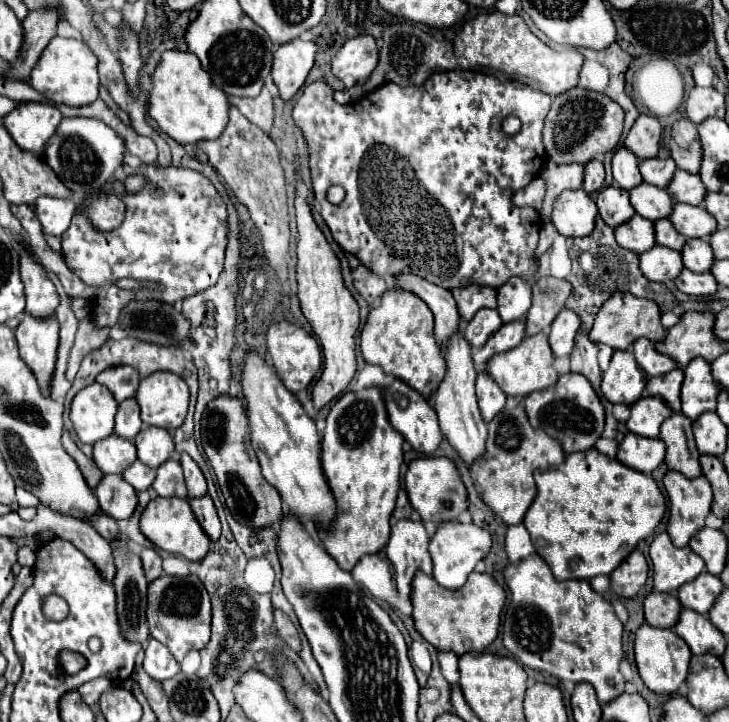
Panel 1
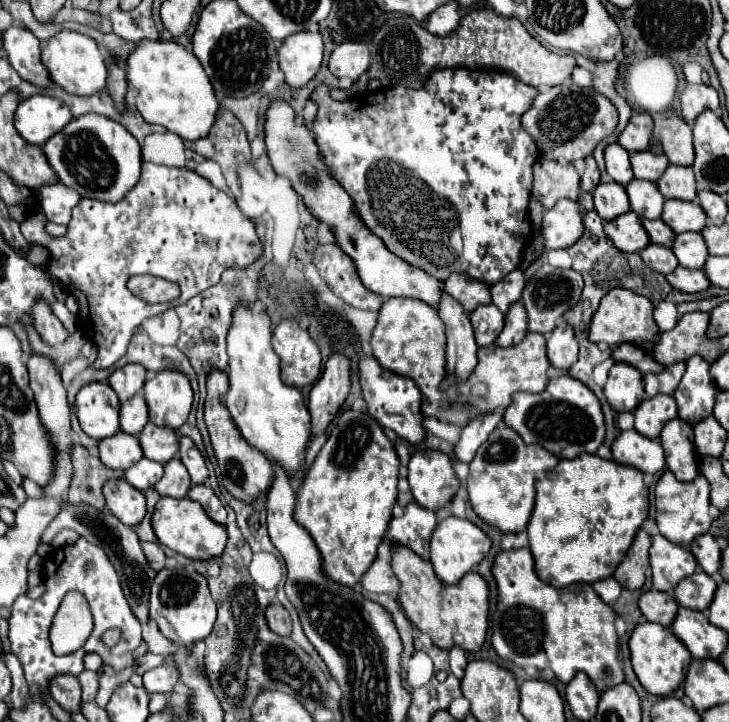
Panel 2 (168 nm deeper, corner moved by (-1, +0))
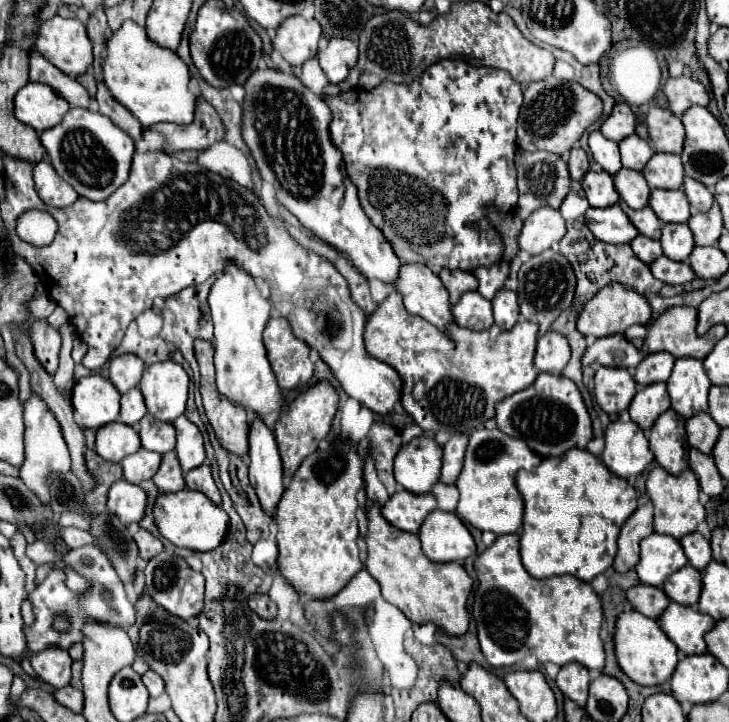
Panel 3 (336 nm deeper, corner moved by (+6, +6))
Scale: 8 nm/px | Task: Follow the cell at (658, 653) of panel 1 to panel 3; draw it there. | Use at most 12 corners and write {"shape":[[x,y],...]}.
{"shape":[[621,613],[619,667],[639,685],[661,685],[677,667],[677,645],[655,619]]}

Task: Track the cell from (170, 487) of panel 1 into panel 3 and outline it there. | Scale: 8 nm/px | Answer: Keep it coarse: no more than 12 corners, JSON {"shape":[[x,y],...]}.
{"shape":[[175,451],[163,455],[153,481],[159,491],[185,489]]}

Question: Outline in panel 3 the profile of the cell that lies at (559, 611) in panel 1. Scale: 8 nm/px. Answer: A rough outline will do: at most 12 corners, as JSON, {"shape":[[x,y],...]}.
{"shape":[[517,533],[475,559],[489,665],[603,671],[603,609],[571,575],[531,577]]}

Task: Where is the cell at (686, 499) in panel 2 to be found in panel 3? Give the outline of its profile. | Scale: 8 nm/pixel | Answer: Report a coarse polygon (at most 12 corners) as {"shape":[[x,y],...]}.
{"shape":[[691,469],[647,477],[653,529],[681,539],[705,521]]}

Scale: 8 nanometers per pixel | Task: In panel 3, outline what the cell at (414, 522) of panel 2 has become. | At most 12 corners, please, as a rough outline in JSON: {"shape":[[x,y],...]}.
{"shape":[[397,491],[381,515],[397,529],[419,533],[437,507],[433,493]]}

